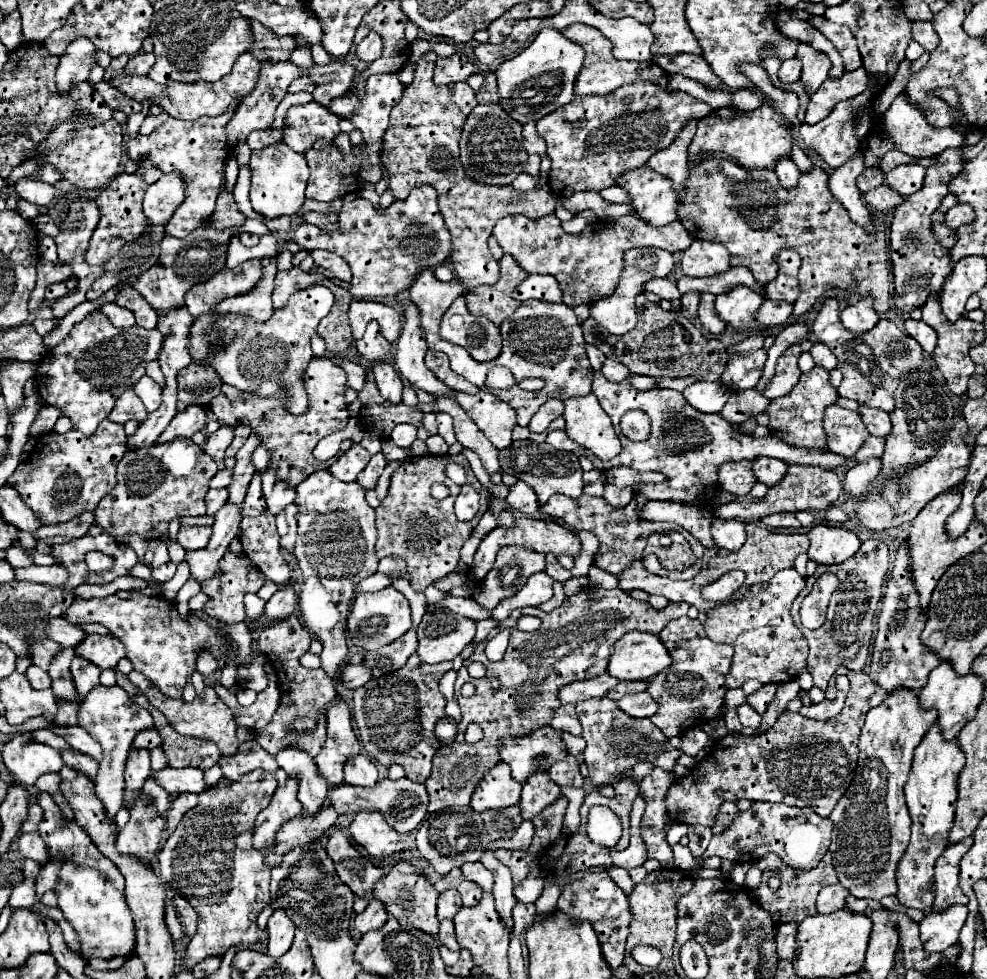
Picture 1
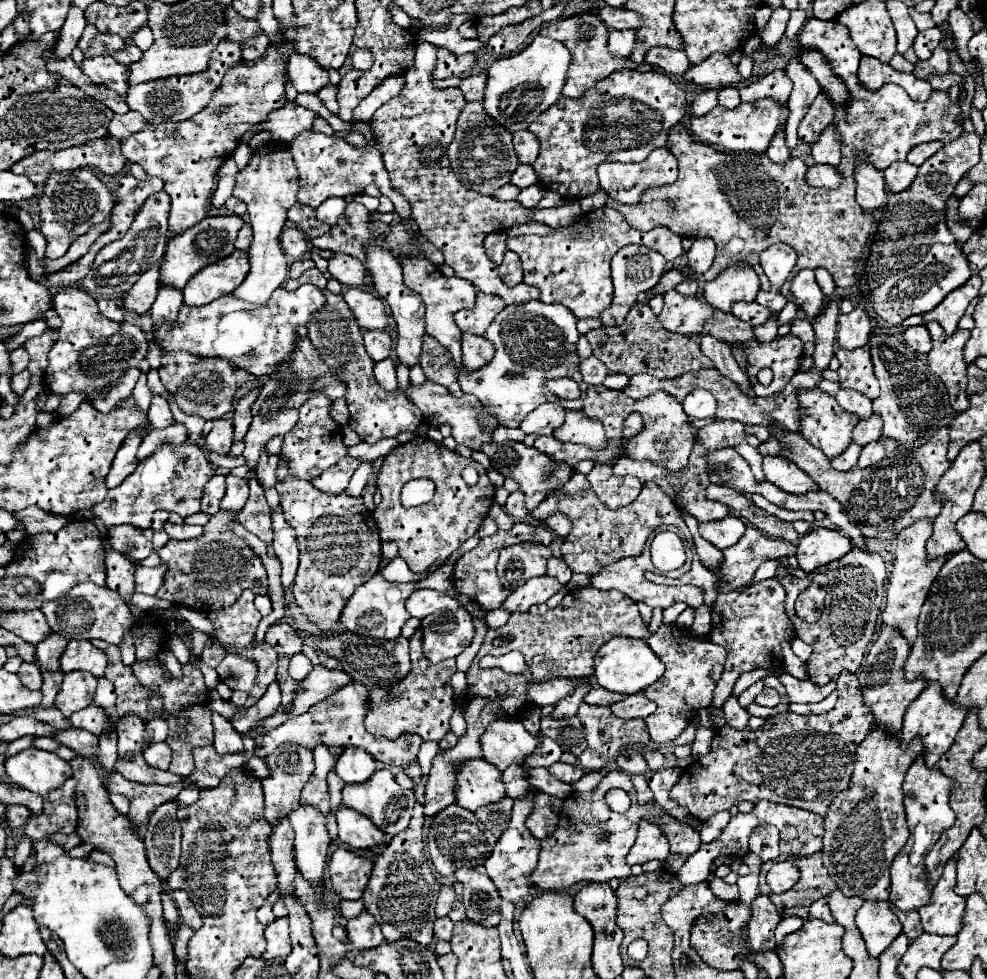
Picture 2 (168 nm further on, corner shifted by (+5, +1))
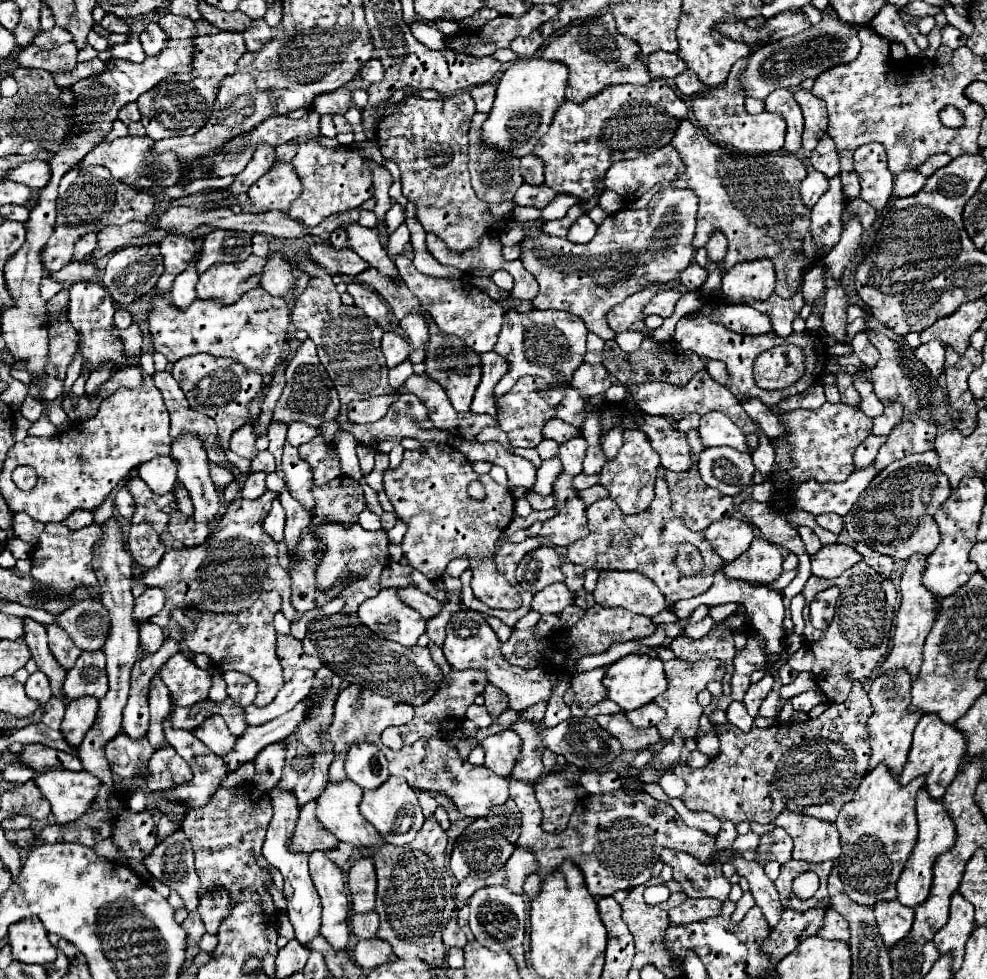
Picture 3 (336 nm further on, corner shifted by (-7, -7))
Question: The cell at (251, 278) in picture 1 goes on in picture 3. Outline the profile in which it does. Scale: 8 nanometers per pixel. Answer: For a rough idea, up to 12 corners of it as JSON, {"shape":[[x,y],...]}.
{"shape":[[263,260],[215,264],[197,282],[197,298],[235,304],[259,286]]}

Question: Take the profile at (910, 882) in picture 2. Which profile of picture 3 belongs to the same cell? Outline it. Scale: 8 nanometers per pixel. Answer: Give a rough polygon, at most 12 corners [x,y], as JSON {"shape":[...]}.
{"shape":[[917,792],[919,840],[897,880],[897,900],[929,898],[933,864],[951,850],[955,822],[943,800]]}

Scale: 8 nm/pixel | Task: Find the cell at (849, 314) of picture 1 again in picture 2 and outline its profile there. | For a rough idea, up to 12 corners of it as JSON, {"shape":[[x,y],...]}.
{"shape":[[855,308],[839,316],[837,344],[855,350],[869,344],[871,322]]}

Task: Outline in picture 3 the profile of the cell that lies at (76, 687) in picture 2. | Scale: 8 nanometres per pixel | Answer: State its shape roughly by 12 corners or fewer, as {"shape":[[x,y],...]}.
{"shape":[[83,696],[67,704],[61,732],[81,744],[95,722],[99,700]]}

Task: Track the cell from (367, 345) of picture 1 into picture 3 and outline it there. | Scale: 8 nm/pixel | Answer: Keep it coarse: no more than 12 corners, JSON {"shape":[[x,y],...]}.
{"shape":[[385,332],[381,350],[387,368],[411,354],[411,344],[395,332]]}

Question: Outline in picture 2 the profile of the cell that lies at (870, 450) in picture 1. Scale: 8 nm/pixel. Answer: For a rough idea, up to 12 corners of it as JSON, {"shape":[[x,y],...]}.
{"shape":[[879,416],[859,420],[853,440],[861,446],[877,440],[883,430]]}

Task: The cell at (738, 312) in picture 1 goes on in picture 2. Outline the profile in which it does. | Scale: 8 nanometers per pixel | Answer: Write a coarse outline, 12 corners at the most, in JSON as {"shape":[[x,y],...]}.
{"shape":[[735,264],[705,282],[703,296],[723,312],[733,302],[753,302],[759,276]]}

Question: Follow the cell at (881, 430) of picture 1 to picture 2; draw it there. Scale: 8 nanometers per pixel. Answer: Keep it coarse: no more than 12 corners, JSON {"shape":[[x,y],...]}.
{"shape":[[839,388],[835,400],[859,418],[873,414],[871,400],[855,390]]}

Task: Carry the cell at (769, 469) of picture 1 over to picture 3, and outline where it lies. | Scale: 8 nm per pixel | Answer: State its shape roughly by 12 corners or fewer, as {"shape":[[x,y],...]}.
{"shape":[[855,470],[845,482],[805,480],[791,488],[793,506],[845,516],[879,470]]}

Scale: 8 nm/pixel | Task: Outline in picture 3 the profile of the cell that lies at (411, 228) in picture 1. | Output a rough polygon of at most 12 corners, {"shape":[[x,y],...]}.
{"shape":[[337,226],[329,244],[337,250],[351,248],[345,226]]}

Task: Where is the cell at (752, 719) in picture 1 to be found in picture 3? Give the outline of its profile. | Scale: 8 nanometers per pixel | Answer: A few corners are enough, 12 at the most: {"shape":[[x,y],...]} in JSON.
{"shape":[[731,702],[727,718],[733,726],[749,732],[753,718],[743,702]]}

